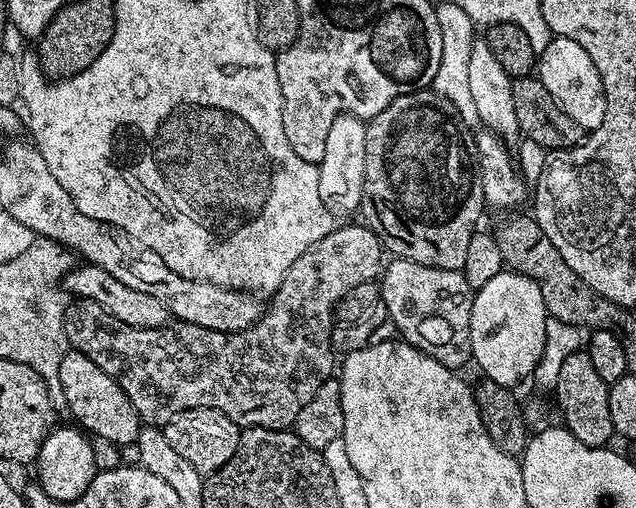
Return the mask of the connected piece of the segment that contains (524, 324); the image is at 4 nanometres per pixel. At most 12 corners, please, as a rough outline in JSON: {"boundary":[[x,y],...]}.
{"boundary":[[502,270],[476,289],[469,341],[505,388],[543,358],[534,280]]}

